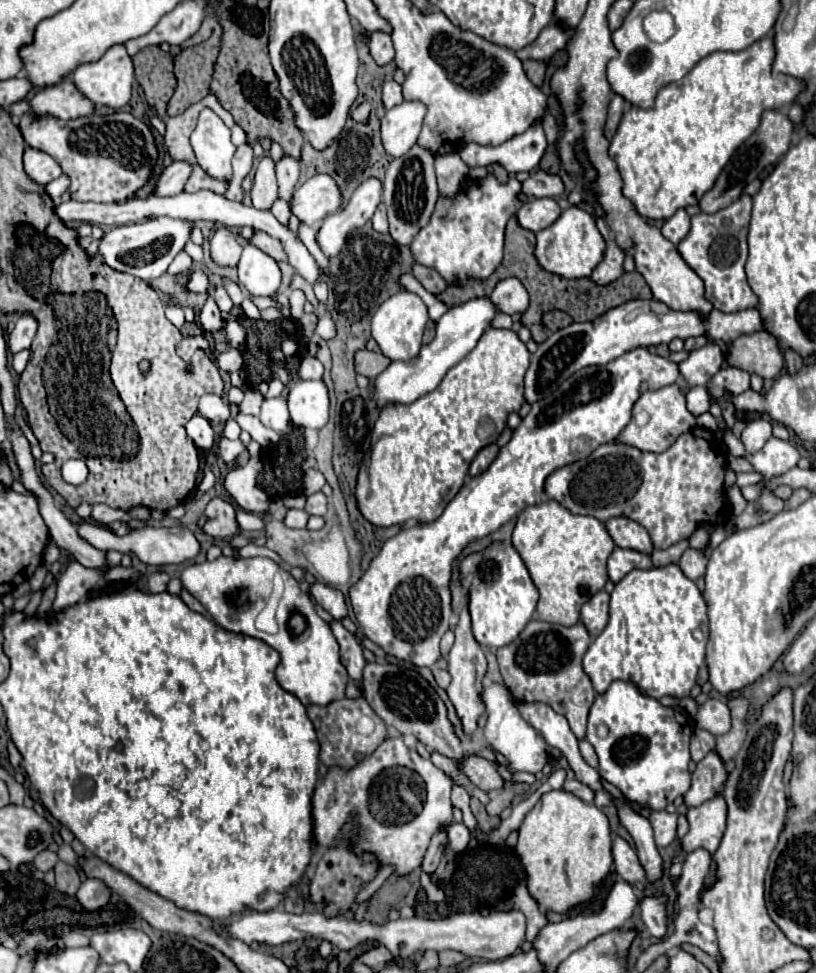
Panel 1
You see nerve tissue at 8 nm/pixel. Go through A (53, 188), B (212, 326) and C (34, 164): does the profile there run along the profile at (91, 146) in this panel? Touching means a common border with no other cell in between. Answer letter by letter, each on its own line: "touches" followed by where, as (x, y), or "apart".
A: touches (69, 179)
B: apart
C: touches (48, 154)

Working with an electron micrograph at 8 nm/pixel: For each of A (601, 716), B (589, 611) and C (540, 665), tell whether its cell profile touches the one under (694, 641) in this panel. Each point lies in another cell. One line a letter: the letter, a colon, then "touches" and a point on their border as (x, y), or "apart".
A: touches (633, 685)
B: touches (608, 617)
C: touches (585, 671)

